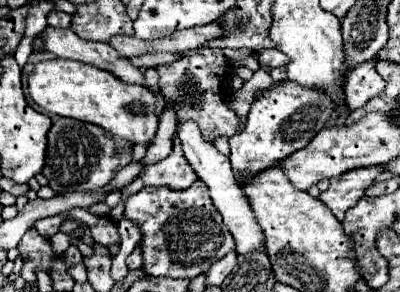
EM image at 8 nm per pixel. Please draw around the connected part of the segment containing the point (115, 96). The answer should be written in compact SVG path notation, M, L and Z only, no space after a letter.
M68 59L40 61L28 75L28 93L34 99L34 103L40 105L42 109L62 117L72 117L78 121L100 125L110 135L118 135L132 145L150 143L156 135L158 127L158 117L154 113L156 97L148 87L124 83L116 79L116 75L112 75L110 71L84 65L80 61Z

